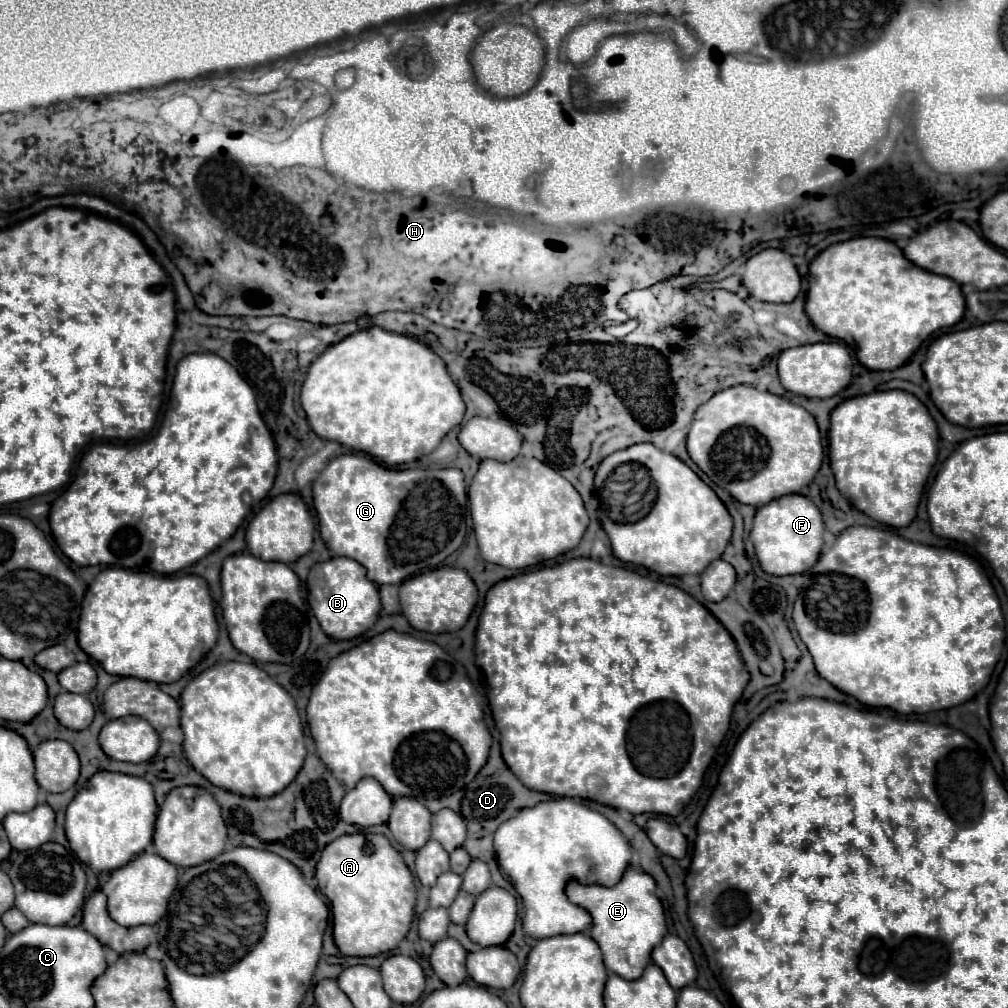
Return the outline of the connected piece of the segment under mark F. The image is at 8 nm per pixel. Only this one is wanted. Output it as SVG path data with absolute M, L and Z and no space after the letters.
M790 494L758 508L754 526L750 530L750 540L756 548L756 556L764 572L774 576L788 576L808 572L816 564L824 544L822 534L824 520L814 502L802 494Z

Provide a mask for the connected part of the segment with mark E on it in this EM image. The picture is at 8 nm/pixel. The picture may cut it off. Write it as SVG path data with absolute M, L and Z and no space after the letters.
M628 866L624 876L614 886L602 884L582 884L570 880L564 888L568 900L584 908L592 916L592 926L588 934L598 942L604 966L624 980L638 980L644 968L650 964L650 952L658 946L666 932L666 916L656 892L656 882L650 874Z

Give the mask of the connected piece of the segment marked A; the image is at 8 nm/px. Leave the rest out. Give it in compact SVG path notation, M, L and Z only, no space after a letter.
M346 834L330 842L322 850L322 856L316 864L316 880L318 880L318 890L330 900L332 922L334 922L334 942L344 956L378 956L378 954L390 952L408 934L412 916L414 916L414 904L416 904L414 880L400 852L388 842L386 836Z

